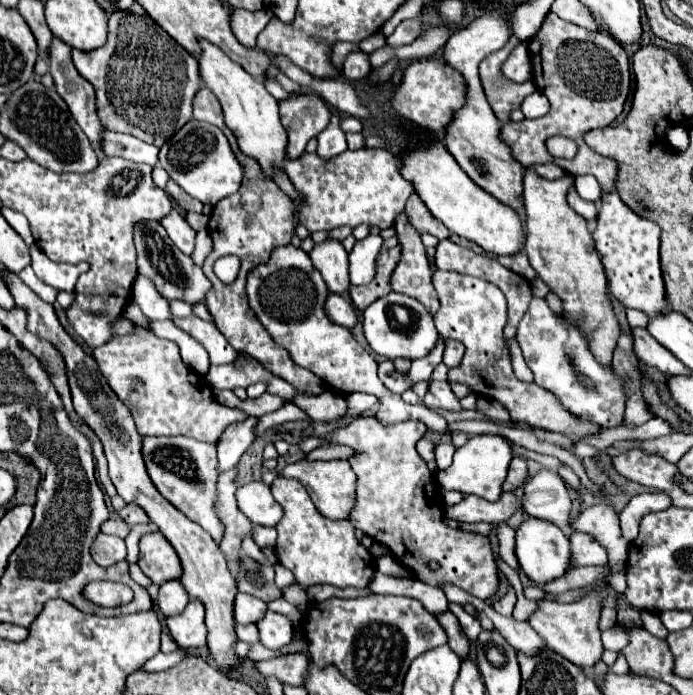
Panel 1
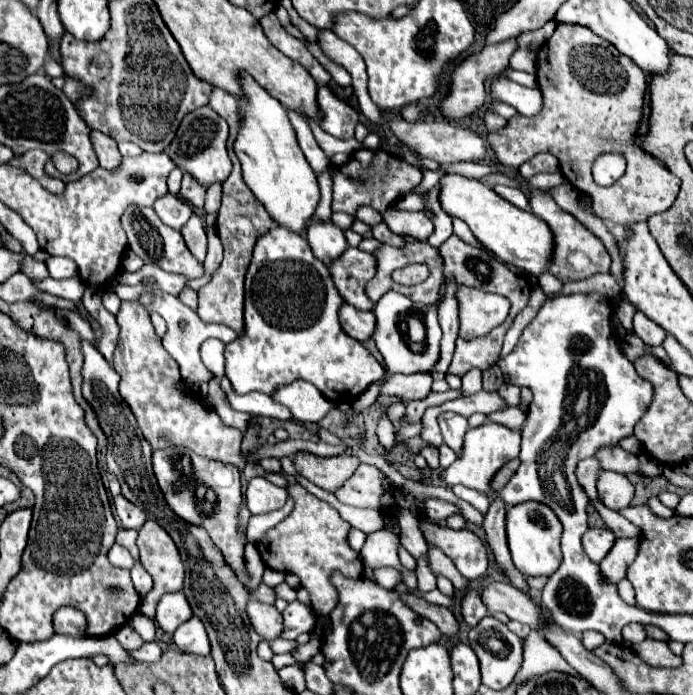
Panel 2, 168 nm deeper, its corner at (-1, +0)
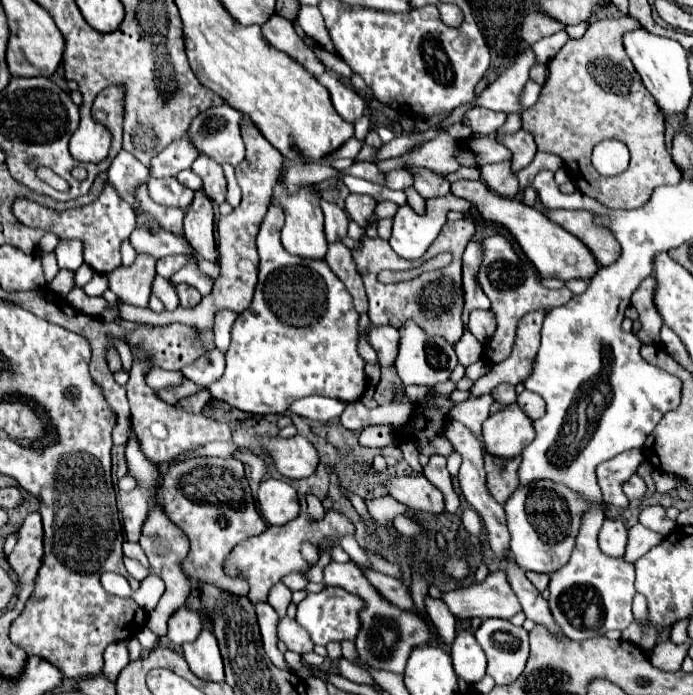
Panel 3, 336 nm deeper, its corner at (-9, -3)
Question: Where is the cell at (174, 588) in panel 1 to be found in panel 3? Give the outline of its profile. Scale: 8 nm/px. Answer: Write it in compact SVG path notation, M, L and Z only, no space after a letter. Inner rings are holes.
M180 607L168 619L168 639L174 645L184 645L196 639L200 629L202 629L202 617L196 611L190 611L188 607Z

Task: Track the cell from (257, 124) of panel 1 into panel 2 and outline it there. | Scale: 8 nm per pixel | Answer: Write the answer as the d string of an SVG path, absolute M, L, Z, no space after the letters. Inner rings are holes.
M250 76L242 78L242 90L244 98L238 100L242 122L234 152L242 162L244 180L276 224L286 226L296 234L304 234L306 222L312 218L320 200L316 174L296 142L296 132L282 104L268 96L268 92L264 92Z

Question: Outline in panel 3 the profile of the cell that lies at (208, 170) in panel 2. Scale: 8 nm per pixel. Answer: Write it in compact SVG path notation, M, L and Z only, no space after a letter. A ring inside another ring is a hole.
M230 105L210 107L190 123L188 137L198 153L214 159L218 165L238 167L244 161L244 143L240 137L240 111Z

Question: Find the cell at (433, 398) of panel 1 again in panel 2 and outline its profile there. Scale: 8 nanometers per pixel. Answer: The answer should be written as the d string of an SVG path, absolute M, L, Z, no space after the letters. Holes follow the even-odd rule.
M446 412L438 418L438 424L440 424L442 436L444 436L444 444L450 446L456 452L456 456L460 456L462 444L464 444L464 434L468 430L466 418L460 414L454 414L454 412Z

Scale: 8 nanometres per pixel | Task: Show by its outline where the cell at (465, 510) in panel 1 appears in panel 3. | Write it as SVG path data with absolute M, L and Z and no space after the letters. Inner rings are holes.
M404 475L392 477L388 481L388 495L406 503L414 511L426 511L440 515L444 513L444 495L440 489L432 487L424 475Z

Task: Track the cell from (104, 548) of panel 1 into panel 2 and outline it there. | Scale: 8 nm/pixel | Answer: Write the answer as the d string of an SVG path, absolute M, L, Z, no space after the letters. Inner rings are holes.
M114 544L114 546L110 548L108 558L110 558L110 562L112 562L114 566L118 566L118 568L130 570L130 568L134 566L134 558L130 556L130 552L128 552L124 546L118 546L118 544Z

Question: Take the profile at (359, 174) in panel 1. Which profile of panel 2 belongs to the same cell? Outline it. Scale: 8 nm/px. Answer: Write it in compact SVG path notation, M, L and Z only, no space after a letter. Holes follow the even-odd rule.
M360 148L358 152L354 152L346 164L332 168L330 174L334 180L332 210L346 212L352 216L356 214L356 208L362 204L372 206L378 212L384 212L400 196L408 194L414 186L418 186L422 182L422 172L418 168L410 166L404 158L392 156L384 150L366 150L366 148Z

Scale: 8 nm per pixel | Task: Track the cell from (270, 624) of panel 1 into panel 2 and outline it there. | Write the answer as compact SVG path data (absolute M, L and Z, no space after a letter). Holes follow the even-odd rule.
M294 600L284 610L284 634L282 634L282 638L296 640L304 632L310 634L314 630L316 622L318 622L316 612L310 606Z

